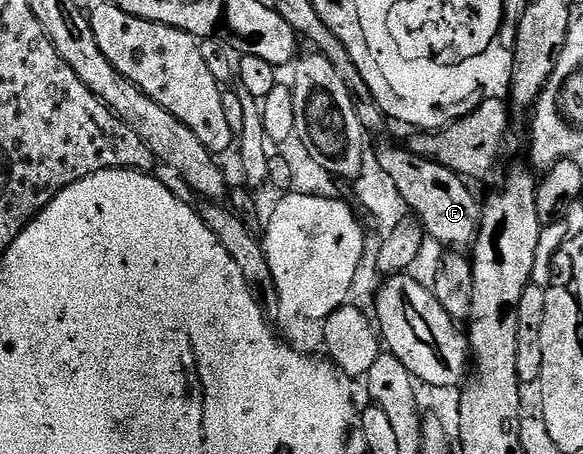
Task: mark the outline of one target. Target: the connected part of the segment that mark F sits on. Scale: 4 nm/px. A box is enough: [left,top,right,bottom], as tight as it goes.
[375,140,483,248]

